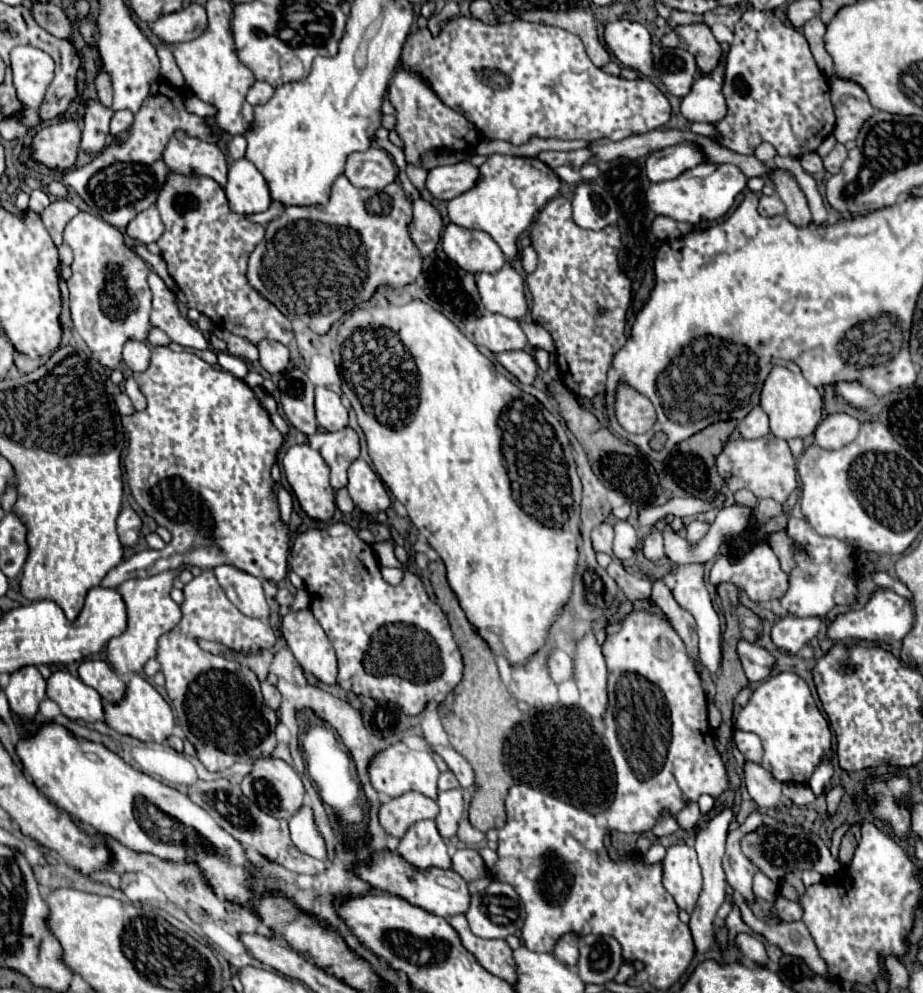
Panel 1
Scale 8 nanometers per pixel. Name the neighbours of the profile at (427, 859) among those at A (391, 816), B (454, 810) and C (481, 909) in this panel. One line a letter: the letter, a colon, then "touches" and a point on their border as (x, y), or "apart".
A: touches (416, 823)
B: touches (438, 830)
C: apart

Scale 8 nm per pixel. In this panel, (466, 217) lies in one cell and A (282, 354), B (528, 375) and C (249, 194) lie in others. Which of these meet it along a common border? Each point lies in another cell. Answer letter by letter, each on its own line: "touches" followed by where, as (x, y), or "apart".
A: apart
B: apart
C: apart

